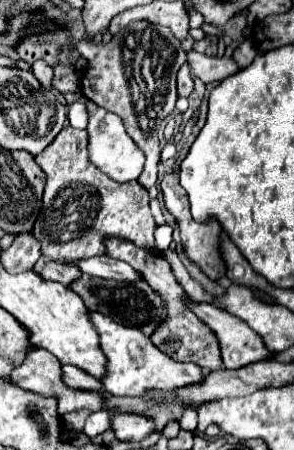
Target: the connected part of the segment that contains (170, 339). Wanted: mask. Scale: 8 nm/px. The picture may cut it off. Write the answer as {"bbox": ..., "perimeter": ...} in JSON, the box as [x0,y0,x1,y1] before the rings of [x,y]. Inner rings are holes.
{"bbox":[103,238,223,372],"perimeter":[[[107,238],[107,240],[103,240],[103,244],[105,244],[105,254],[107,256],[127,262],[135,272],[139,272],[139,276],[151,286],[151,290],[157,292],[161,296],[161,300],[165,302],[167,318],[151,334],[151,342],[161,352],[165,352],[167,356],[171,356],[177,362],[195,362],[205,372],[219,370],[223,366],[221,350],[219,350],[219,340],[217,340],[215,332],[207,324],[203,324],[197,318],[197,314],[189,308],[189,304],[187,304],[189,296],[179,286],[179,282],[177,282],[177,278],[175,278],[175,274],[171,270],[171,264],[161,256],[161,252],[159,250],[149,250],[149,248],[137,248],[133,242],[121,240],[121,238]]]}

